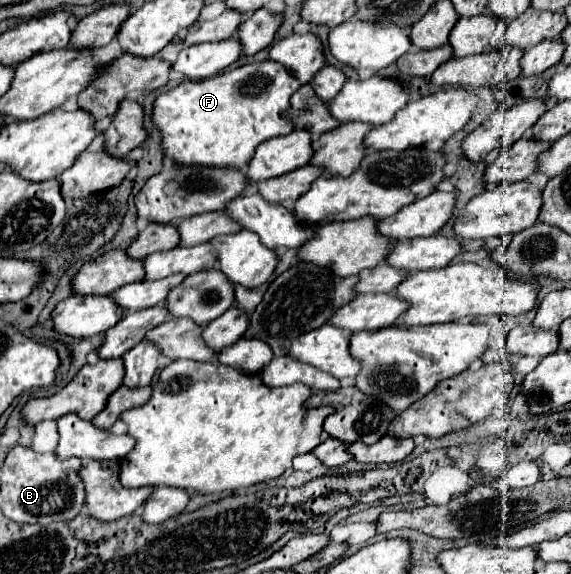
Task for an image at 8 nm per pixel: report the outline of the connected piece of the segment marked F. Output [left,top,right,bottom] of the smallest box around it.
[153,60,299,168]

